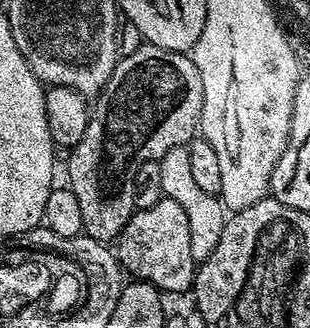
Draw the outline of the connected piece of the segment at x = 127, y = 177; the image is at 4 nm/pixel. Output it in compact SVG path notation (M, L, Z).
M143 42L138 49L134 49L134 53L117 58L110 81L91 108L88 128L82 141L78 141L78 145L67 152L66 186L74 193L74 197L78 197L78 205L82 208L83 234L106 244L119 239L126 221L130 221L133 211L137 210L132 188L136 170L146 161L159 161L166 153L170 153L170 149L183 147L197 138L203 100L202 77L191 54Z

